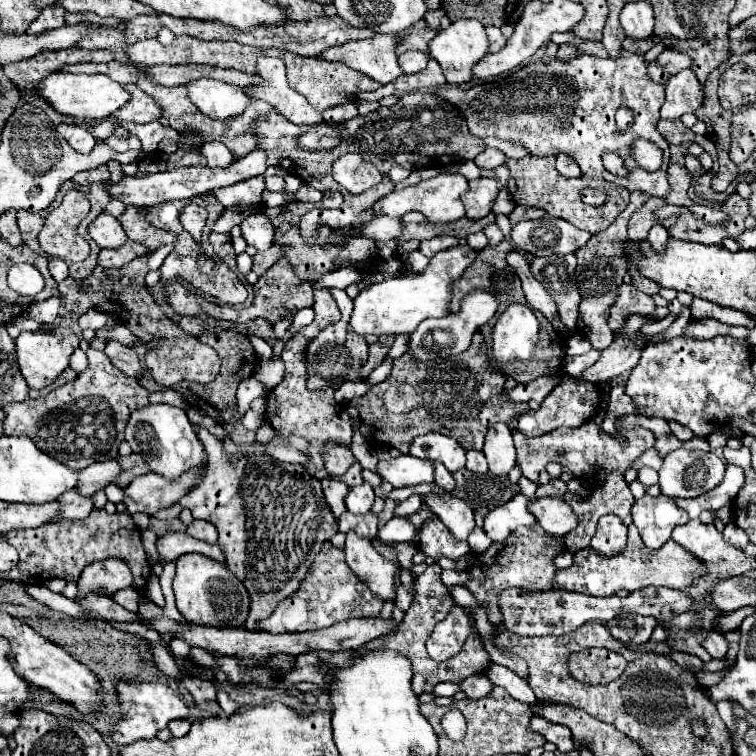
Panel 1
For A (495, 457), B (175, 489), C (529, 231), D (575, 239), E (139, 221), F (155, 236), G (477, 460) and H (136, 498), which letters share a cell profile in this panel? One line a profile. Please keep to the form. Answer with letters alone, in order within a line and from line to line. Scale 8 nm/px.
A
B H
C D
E F
G

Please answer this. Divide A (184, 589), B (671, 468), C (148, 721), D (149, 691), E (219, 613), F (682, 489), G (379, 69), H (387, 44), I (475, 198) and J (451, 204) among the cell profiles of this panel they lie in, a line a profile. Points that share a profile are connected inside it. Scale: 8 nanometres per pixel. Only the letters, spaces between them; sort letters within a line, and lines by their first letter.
A E
B F
C D
G H
I
J

